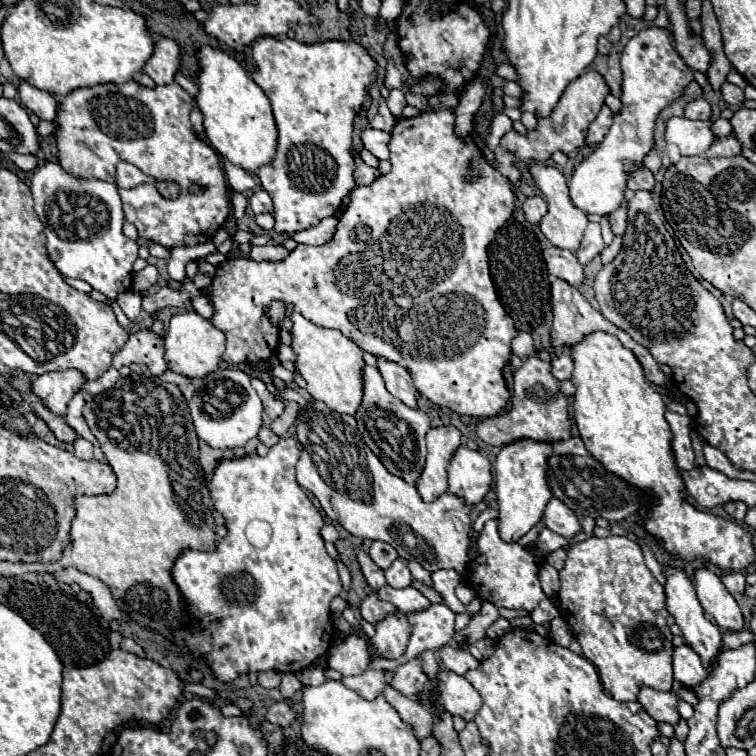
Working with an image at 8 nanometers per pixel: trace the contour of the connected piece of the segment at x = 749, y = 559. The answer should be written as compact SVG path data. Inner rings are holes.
M592 332L590 336L586 336L586 340L574 344L574 348L570 348L570 354L574 360L574 372L570 382L576 388L572 410L574 410L574 420L576 420L580 438L584 440L588 452L606 470L624 478L628 484L634 484L644 490L652 490L658 496L658 502L652 504L650 516L644 518L646 532L658 538L668 552L676 552L684 560L706 558L718 568L722 568L724 572L738 572L750 566L754 562L752 536L736 522L712 516L708 512L700 512L682 498L682 478L678 476L678 466L674 462L672 448L670 448L672 432L664 418L666 406L662 402L662 396L652 388L652 384L648 384L644 376L644 368L634 356L634 352L624 348L622 342L608 332Z

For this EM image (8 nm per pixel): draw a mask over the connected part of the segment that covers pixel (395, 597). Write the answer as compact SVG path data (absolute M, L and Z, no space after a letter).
M382 586L380 590L376 590L376 596L380 600L386 600L386 602L392 602L402 614L408 614L408 612L416 612L416 610L424 610L430 606L430 602L418 592L414 590L412 586L408 588L402 588L402 590L396 590L392 586Z

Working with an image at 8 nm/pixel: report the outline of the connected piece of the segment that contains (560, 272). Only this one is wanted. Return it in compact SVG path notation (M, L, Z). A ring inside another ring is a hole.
M548 246L542 250L542 258L546 264L548 274L558 276L562 280L566 280L572 286L580 286L584 280L582 274L582 264L576 260L576 256L570 250L560 250L554 246Z

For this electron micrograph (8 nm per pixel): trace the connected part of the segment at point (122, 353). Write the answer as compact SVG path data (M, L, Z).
M148 330L130 334L128 342L112 356L112 366L120 368L120 366L128 366L132 362L146 364L152 372L162 374L166 370L162 338L154 336Z

